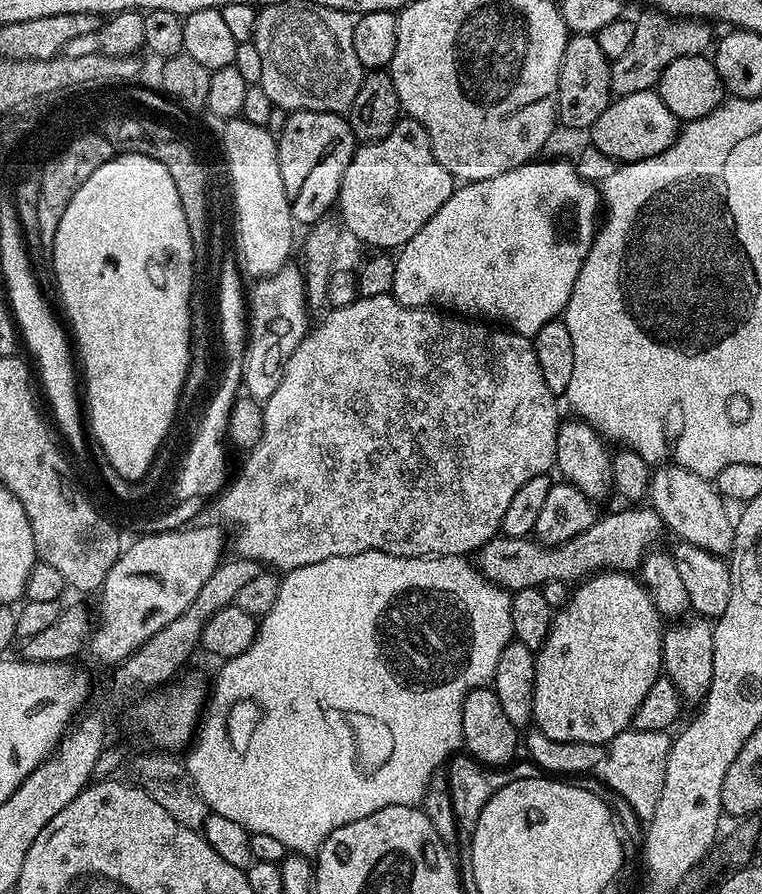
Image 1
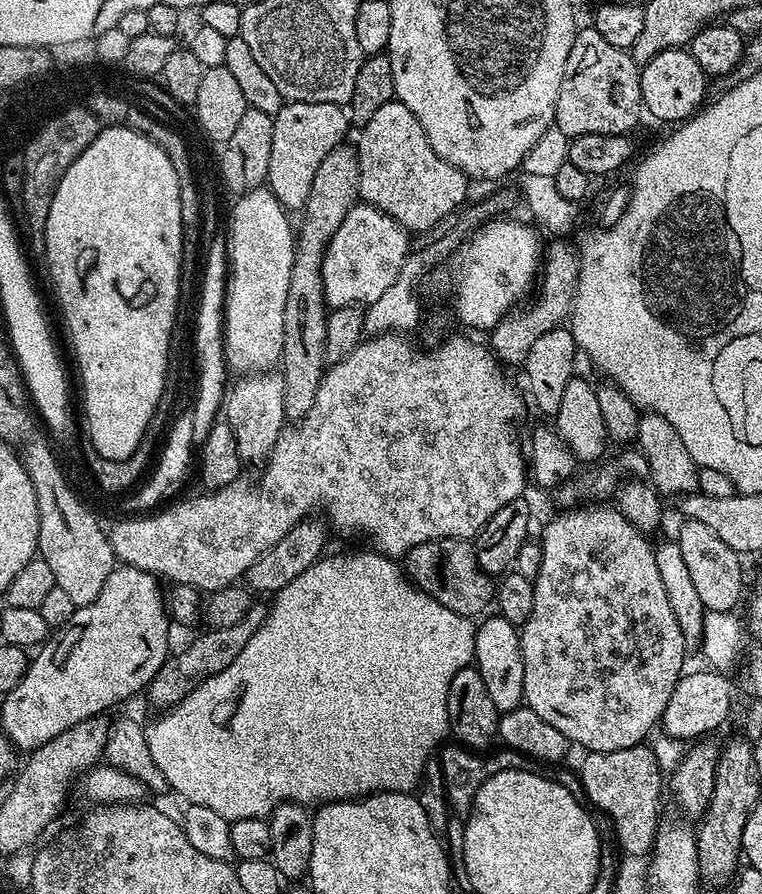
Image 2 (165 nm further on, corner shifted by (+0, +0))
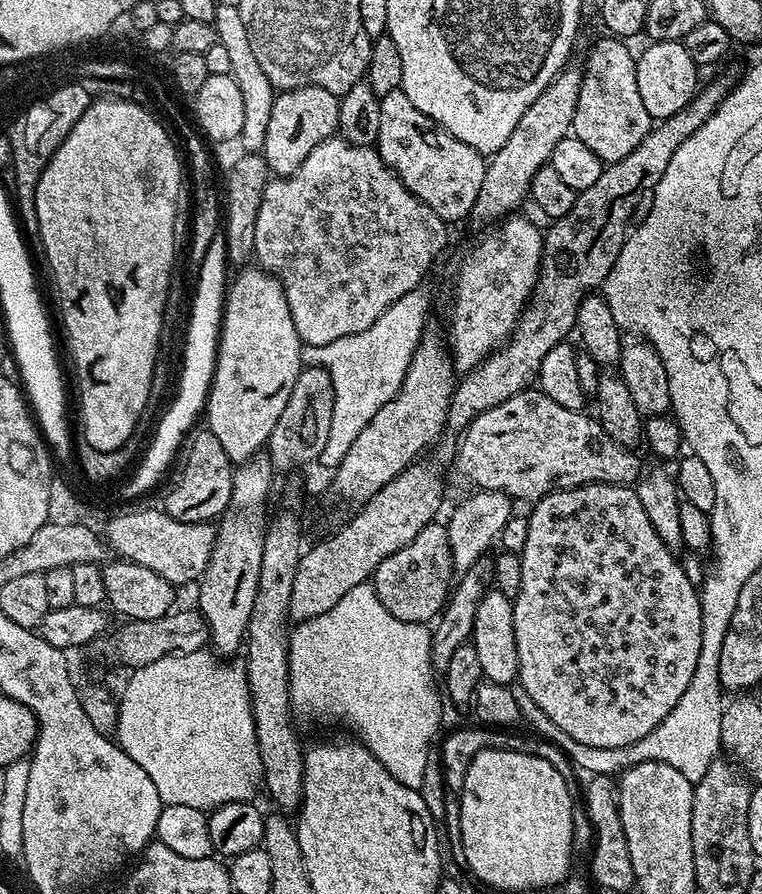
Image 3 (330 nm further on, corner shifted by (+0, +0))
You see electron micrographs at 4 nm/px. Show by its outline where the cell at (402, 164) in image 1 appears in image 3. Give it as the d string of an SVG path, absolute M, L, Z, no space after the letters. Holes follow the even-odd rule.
M403 90L391 92L379 99L381 121L374 147L382 162L386 162L388 169L404 183L406 190L426 202L426 206L430 206L438 218L453 222L467 217L482 186L485 157L426 118L426 114L422 114L422 110L418 110L418 106L406 98Z

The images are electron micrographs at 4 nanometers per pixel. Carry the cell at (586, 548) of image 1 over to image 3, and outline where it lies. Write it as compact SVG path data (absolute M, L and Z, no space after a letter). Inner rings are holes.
M431 522L406 546L390 554L376 568L374 587L384 605L400 620L421 624L439 617L454 588L454 569L450 554L448 529L443 523Z

